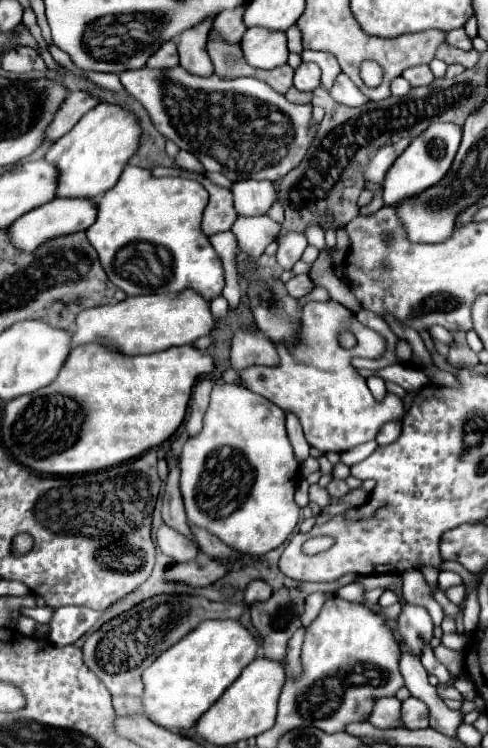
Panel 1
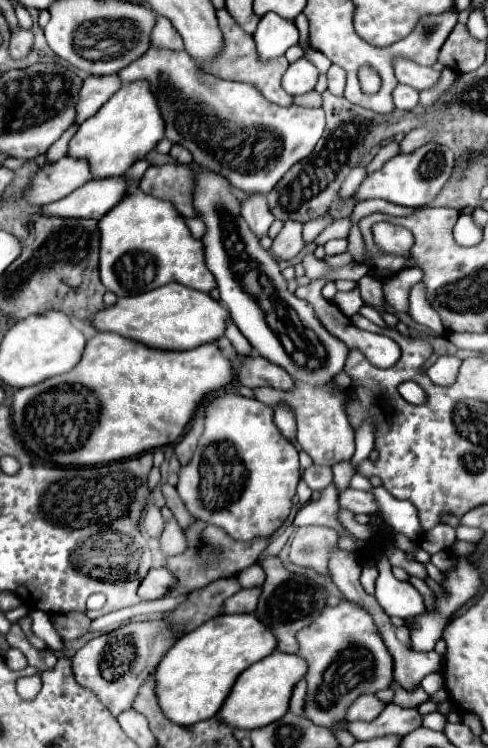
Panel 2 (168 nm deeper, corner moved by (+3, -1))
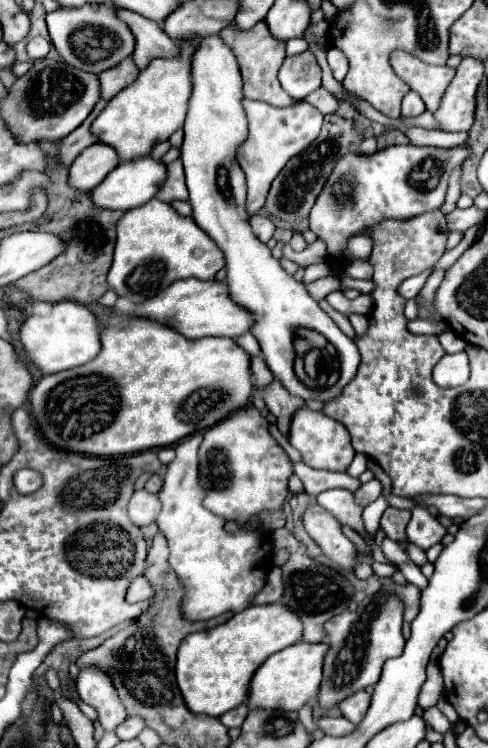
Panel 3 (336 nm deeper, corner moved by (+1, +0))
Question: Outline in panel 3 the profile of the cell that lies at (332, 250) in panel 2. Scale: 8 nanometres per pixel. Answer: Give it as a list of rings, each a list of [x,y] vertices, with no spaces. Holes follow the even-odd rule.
[[[364,233],[354,235],[354,237],[348,241],[348,245],[346,245],[346,253],[348,253],[352,259],[364,261],[364,259],[368,259],[370,251],[372,251],[372,239],[370,239],[368,235],[364,235]]]

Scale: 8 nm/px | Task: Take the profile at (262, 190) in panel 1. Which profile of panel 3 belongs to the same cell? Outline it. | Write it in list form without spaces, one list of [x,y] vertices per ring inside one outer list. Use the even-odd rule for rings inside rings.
[[[262,213],[252,215],[252,217],[250,217],[250,225],[252,225],[254,235],[256,235],[260,241],[264,241],[264,243],[274,235],[274,229],[276,229],[276,225],[272,223],[272,219],[266,217],[266,215],[262,215]]]

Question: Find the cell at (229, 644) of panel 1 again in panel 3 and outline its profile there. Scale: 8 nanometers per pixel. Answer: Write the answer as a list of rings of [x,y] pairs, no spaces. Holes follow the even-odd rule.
[[[252,605],[226,623],[212,629],[190,633],[178,647],[176,683],[182,699],[192,713],[220,717],[246,701],[248,683],[254,671],[272,655],[302,639],[302,623],[286,605]]]

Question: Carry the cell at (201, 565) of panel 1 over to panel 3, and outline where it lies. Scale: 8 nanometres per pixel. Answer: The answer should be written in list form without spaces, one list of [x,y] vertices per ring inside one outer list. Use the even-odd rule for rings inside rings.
[[[142,575],[136,577],[126,593],[126,601],[128,603],[138,603],[138,601],[144,601],[144,599],[150,599],[154,595],[152,591],[152,583],[148,583],[148,579],[144,579]]]

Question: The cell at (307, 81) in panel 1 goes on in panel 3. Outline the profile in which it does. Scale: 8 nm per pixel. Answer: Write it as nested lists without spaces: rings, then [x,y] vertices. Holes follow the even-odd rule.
[[[304,51],[300,55],[286,57],[284,65],[280,67],[278,79],[294,101],[302,101],[320,87],[320,75],[322,73],[316,57],[310,51]]]

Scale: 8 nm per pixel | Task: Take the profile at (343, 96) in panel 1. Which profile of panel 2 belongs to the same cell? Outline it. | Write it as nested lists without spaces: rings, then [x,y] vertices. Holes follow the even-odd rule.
[[[332,64],[330,70],[328,70],[328,90],[330,90],[334,96],[342,96],[344,84],[346,84],[346,72],[342,72],[340,66]]]

